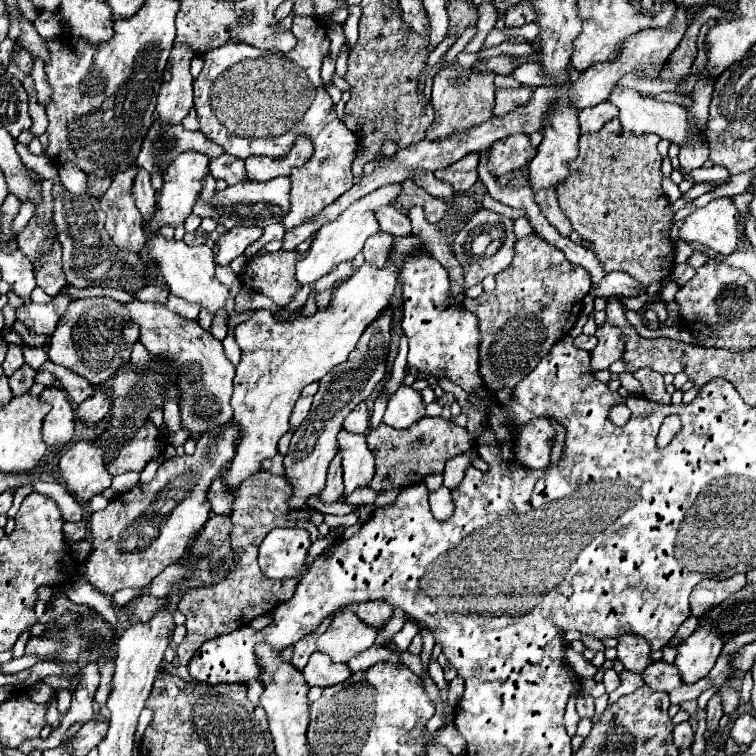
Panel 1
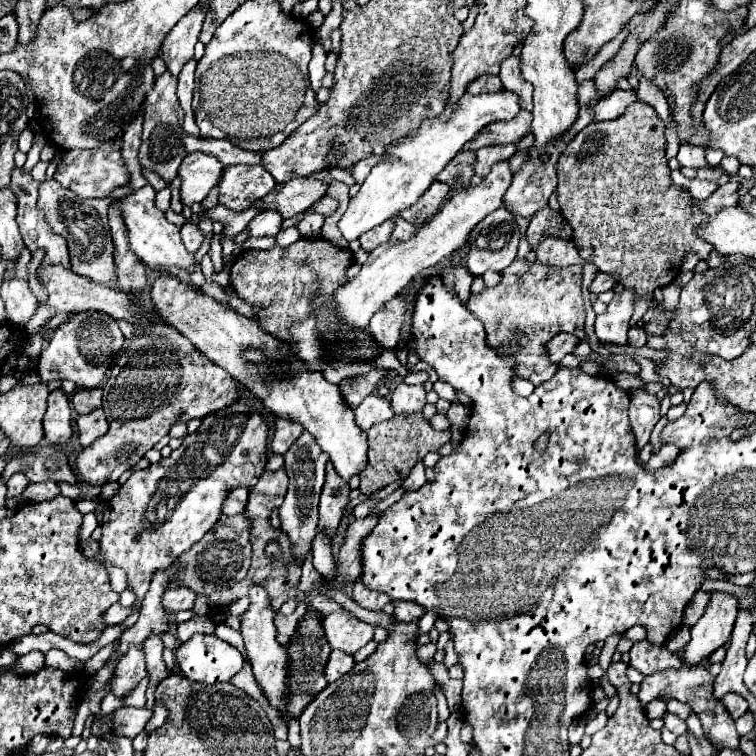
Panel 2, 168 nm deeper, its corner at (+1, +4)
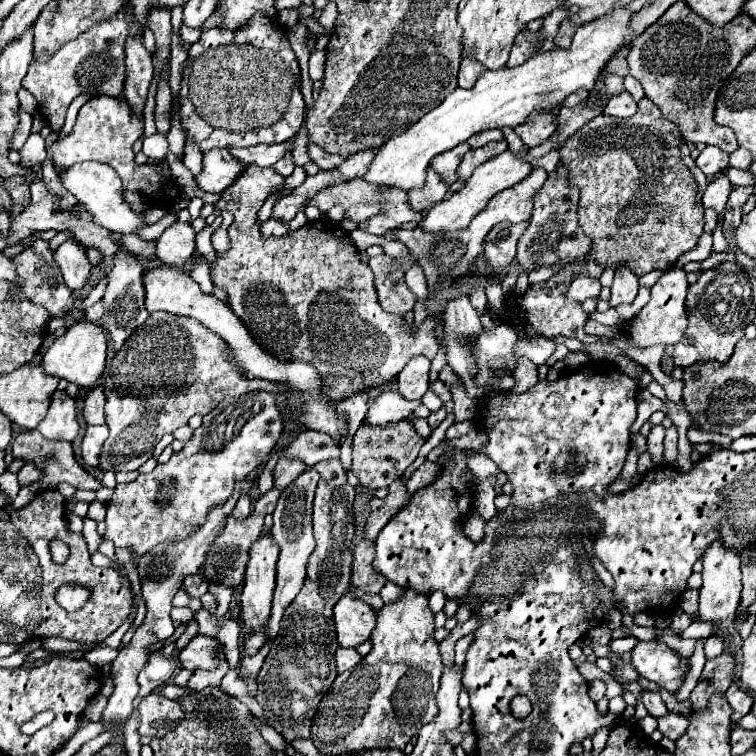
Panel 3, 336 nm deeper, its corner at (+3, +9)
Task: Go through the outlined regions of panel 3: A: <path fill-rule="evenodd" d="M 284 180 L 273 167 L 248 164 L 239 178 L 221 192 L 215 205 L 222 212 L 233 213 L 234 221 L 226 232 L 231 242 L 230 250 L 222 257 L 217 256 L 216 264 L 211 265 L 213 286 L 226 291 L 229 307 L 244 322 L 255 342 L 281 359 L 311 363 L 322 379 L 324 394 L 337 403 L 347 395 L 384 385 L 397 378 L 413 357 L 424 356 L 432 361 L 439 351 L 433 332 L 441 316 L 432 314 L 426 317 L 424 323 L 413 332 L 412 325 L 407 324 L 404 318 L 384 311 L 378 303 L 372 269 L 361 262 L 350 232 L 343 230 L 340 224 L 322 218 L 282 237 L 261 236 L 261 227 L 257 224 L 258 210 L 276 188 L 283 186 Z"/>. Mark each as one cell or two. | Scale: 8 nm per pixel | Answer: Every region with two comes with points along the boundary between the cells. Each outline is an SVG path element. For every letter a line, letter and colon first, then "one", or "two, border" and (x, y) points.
A: one

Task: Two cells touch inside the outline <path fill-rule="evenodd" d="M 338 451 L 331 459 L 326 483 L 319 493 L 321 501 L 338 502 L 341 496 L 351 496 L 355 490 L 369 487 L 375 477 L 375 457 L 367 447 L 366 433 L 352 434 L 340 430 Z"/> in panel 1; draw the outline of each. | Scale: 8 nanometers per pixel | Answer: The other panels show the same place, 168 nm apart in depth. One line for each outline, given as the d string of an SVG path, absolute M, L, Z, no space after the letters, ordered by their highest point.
M340 430L337 436L338 451L342 453L344 498L355 490L369 487L375 477L375 457L367 447L366 433L352 434Z
M337 451L335 457L331 459L326 474L326 483L319 493L321 501L326 503L338 502L344 493L342 453Z

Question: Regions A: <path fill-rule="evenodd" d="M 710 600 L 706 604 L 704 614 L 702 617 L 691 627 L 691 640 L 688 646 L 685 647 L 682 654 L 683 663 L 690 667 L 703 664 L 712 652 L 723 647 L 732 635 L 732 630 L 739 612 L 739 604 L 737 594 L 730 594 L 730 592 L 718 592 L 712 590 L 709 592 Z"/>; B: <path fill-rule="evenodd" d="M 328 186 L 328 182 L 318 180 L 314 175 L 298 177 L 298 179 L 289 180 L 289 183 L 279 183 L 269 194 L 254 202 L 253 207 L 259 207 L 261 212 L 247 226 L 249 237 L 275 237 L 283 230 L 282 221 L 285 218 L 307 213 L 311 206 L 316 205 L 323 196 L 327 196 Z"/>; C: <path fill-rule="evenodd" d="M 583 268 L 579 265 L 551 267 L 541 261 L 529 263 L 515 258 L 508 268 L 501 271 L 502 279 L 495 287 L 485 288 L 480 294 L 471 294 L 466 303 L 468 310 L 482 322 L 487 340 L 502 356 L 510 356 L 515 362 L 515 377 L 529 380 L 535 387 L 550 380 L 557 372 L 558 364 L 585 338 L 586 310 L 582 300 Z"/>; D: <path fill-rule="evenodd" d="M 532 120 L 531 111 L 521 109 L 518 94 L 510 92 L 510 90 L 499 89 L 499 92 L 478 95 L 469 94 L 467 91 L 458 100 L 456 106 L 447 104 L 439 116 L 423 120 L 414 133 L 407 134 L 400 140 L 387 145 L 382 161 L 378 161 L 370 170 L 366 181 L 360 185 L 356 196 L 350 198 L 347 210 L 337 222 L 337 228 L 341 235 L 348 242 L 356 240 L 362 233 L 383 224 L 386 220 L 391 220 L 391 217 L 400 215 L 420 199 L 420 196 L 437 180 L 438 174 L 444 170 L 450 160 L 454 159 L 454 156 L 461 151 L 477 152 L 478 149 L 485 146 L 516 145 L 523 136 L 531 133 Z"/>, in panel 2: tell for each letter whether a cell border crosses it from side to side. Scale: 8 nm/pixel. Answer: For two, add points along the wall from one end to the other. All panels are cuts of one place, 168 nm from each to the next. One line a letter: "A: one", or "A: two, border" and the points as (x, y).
A: one
B: two, border (261, 211), (264, 208), (275, 208), (284, 218)
C: two, border (580, 339), (576, 335), (560, 332), (545, 345), (546, 357), (556, 365)
D: two, border (521, 109), (511, 119), (485, 126), (462, 148), (463, 150)

